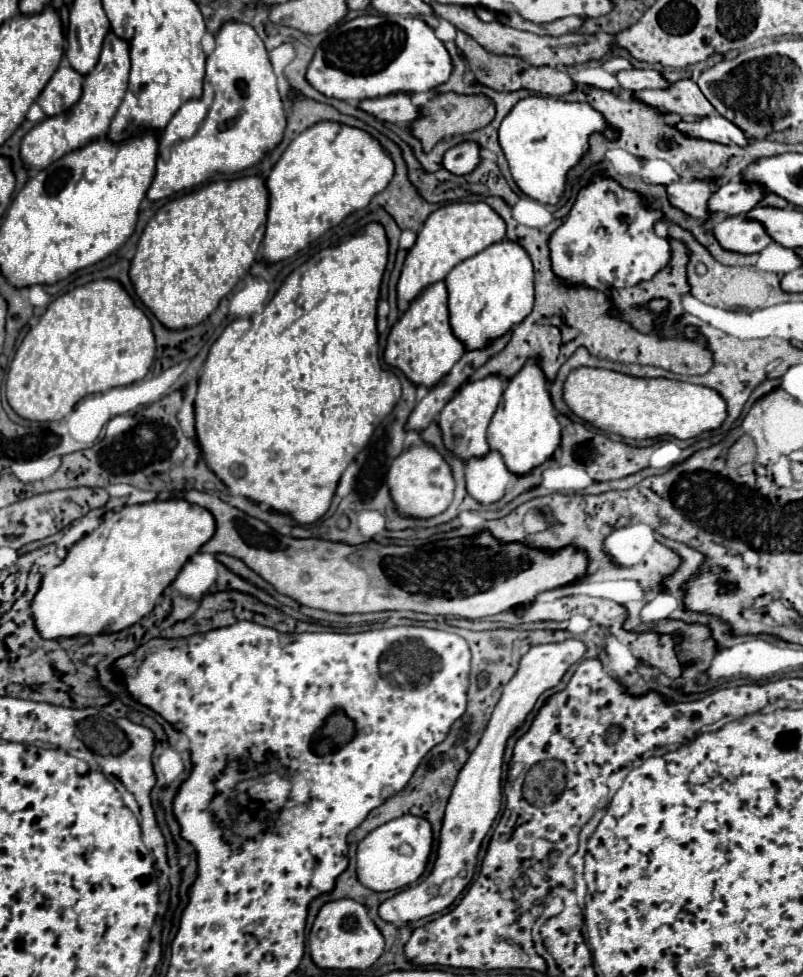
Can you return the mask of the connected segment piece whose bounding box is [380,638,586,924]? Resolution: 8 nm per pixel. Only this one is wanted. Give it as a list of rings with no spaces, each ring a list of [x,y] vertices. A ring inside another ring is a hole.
[[[566,638],[564,642],[552,642],[552,644],[538,644],[528,650],[528,654],[520,660],[520,668],[516,676],[504,686],[502,698],[494,708],[494,714],[484,730],[484,736],[476,750],[470,754],[468,762],[458,774],[456,786],[452,790],[452,796],[446,806],[444,824],[440,832],[440,846],[438,846],[438,858],[434,862],[434,870],[428,878],[424,878],[422,884],[414,884],[406,890],[400,890],[392,898],[388,898],[380,906],[380,918],[392,924],[406,924],[412,920],[426,918],[430,914],[442,912],[448,908],[458,894],[470,884],[472,870],[476,866],[478,850],[492,828],[502,802],[500,782],[502,782],[502,756],[506,740],[514,734],[514,730],[524,722],[526,714],[534,708],[536,698],[546,690],[560,682],[564,672],[578,662],[586,652],[586,646],[582,640]],[[466,870],[468,876],[460,876],[460,872]]]

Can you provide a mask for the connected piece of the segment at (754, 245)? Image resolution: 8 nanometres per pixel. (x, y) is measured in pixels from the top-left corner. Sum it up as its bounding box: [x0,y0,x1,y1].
[712,216,772,254]

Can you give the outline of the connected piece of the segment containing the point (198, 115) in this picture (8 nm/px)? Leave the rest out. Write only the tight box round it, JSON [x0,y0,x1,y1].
[146,20,284,200]

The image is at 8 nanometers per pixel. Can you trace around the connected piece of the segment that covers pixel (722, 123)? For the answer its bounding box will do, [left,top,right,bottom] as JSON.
[678,116,750,146]

